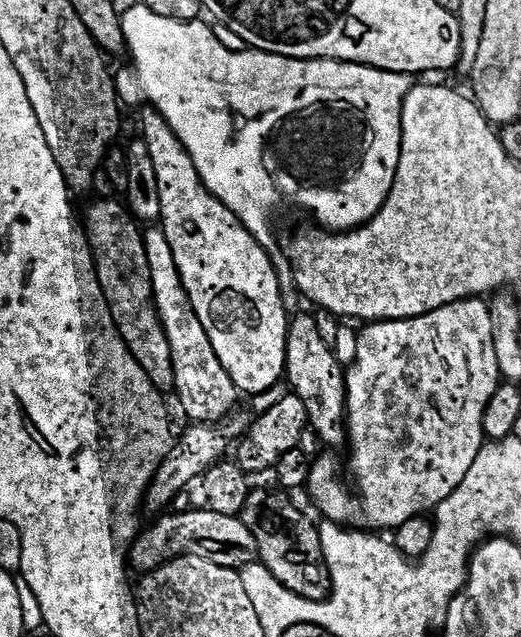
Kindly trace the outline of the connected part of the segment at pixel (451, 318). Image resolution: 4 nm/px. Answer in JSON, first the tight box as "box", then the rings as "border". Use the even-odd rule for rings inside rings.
{"box":[305,297,501,532],"border":[[[469,297],[463,302],[454,302],[445,308],[437,308],[425,316],[406,318],[396,322],[372,322],[364,325],[358,333],[357,358],[349,367],[350,377],[346,379],[346,437],[349,439],[349,449],[351,448],[351,474],[355,477],[355,486],[359,489],[360,499],[351,498],[350,492],[343,487],[342,480],[335,478],[335,466],[331,462],[317,463],[316,461],[310,467],[310,478],[305,485],[305,490],[311,493],[316,508],[329,521],[336,522],[339,526],[355,526],[351,528],[358,528],[363,532],[387,532],[383,530],[394,532],[398,530],[401,524],[426,515],[428,512],[434,512],[444,504],[450,503],[453,492],[457,492],[461,480],[465,480],[469,468],[473,468],[473,460],[477,460],[477,456],[485,444],[485,435],[483,433],[485,410],[489,408],[489,400],[493,400],[497,388],[501,385],[497,351],[493,348],[491,308],[483,298]]]}

